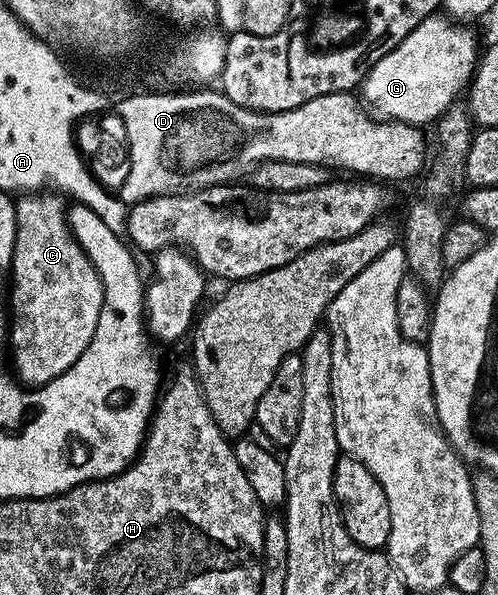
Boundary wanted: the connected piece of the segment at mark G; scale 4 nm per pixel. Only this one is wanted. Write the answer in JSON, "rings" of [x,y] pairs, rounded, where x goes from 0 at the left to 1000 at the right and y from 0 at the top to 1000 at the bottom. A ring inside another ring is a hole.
{"rings":[[[898,29],[882,30],[845,35],[829,55],[789,84],[767,87],[747,104],[755,106],[735,114],[725,166],[741,180],[745,173],[743,185],[755,195],[835,210],[871,208],[916,171],[922,151],[926,156],[944,141],[966,79],[954,74],[954,59],[938,47],[944,44]]]}

